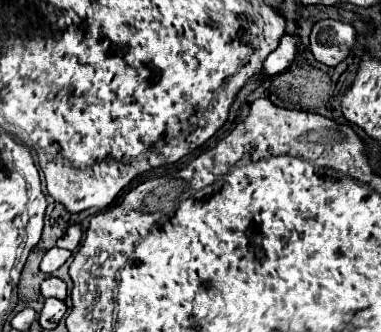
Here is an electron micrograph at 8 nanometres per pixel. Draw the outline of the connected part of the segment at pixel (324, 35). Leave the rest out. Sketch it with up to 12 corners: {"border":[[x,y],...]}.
{"border":[[325,19],[313,25],[309,49],[335,67],[349,55],[353,25]]}

